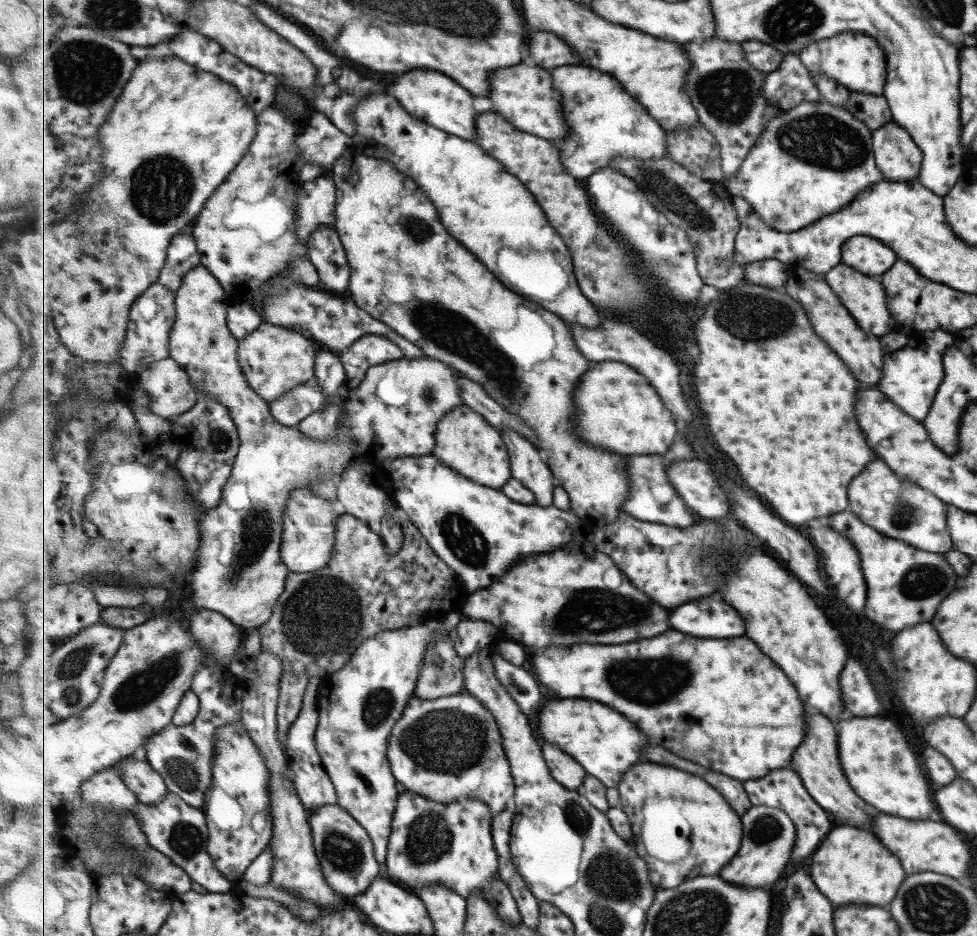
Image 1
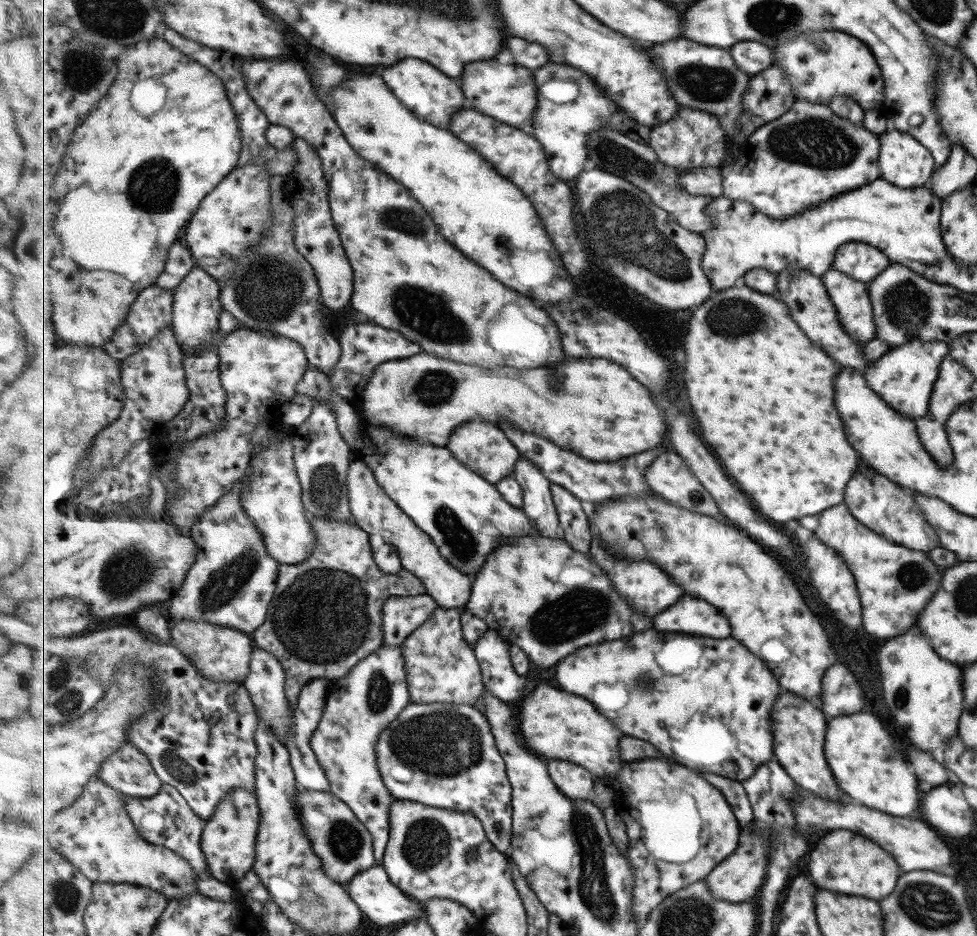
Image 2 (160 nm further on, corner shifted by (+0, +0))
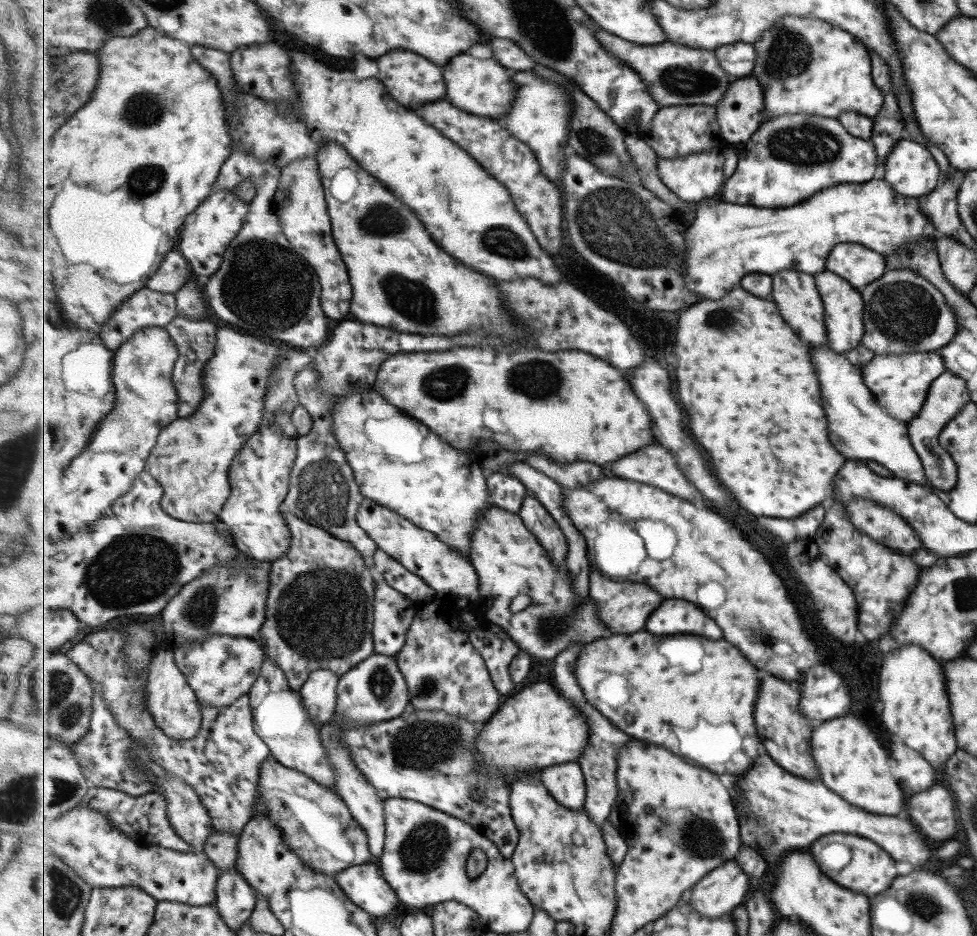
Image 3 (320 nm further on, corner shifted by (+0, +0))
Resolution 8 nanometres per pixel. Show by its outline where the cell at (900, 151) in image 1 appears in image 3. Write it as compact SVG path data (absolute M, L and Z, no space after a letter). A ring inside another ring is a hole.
M904 137L893 145L891 152L887 155L884 165L880 169L880 177L888 182L896 193L920 199L936 187L941 175L929 151L920 143Z

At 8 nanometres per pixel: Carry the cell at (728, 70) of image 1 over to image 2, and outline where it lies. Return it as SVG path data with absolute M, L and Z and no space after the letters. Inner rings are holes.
M673 40L673 42L650 44L645 46L648 54L655 58L656 64L664 74L671 94L677 103L684 107L691 107L701 112L717 115L727 134L729 134L729 148L740 149L747 142L747 138L740 140L739 117L745 112L744 96L749 88L752 75L741 70L732 51L727 48L709 46L691 40Z

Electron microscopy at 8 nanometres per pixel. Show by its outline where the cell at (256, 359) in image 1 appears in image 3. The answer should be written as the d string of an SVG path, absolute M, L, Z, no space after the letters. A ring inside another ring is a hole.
M230 325L221 326L217 331L217 346L214 357L207 362L204 368L204 391L205 398L201 403L201 406L197 409L195 414L189 416L189 418L179 417L176 421L173 421L171 425L166 426L158 438L158 444L153 448L151 457L148 459L147 466L145 466L145 471L150 473L153 478L155 478L164 489L163 498L161 498L161 508L172 516L172 518L177 518L177 520L185 520L185 522L197 522L197 524L205 523L217 523L221 520L221 510L224 510L225 503L228 498L232 496L233 484L231 477L231 468L235 462L235 458L241 454L241 450L245 448L245 443L248 442L249 437L259 430L261 421L264 417L266 396L268 393L268 382L270 381L270 376L272 372L276 369L276 366L282 361L284 357L285 345L275 344L267 342L266 340L259 339L253 335L248 335L246 332L233 330Z

